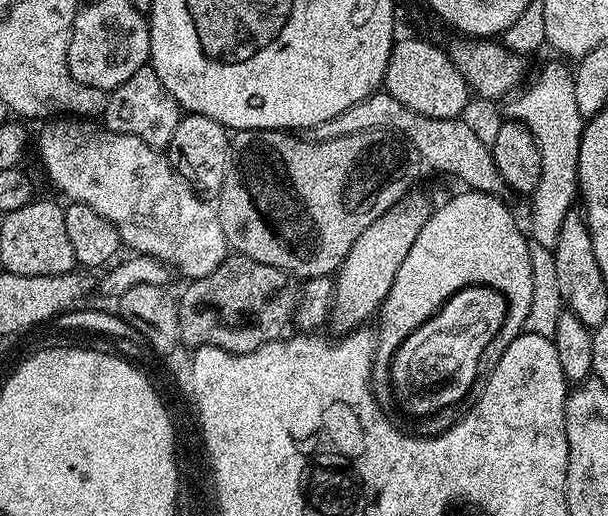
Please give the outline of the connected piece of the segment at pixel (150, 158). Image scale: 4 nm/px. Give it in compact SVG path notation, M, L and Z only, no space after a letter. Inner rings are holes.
M60 117L48 120L44 125L39 135L39 153L54 185L69 197L70 202L87 204L111 222L127 249L159 259L188 280L206 277L228 257L229 248L216 208L194 192L164 152L151 148L138 136L112 132L91 119Z

